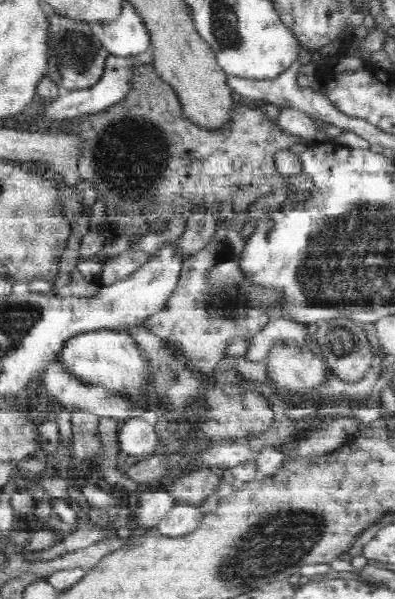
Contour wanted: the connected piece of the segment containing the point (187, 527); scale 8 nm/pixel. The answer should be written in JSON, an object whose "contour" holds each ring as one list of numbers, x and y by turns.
{"contour":[[189,502,176,503,158,522,156,532,165,537,189,535,201,525,204,514,198,505,191,505]]}

